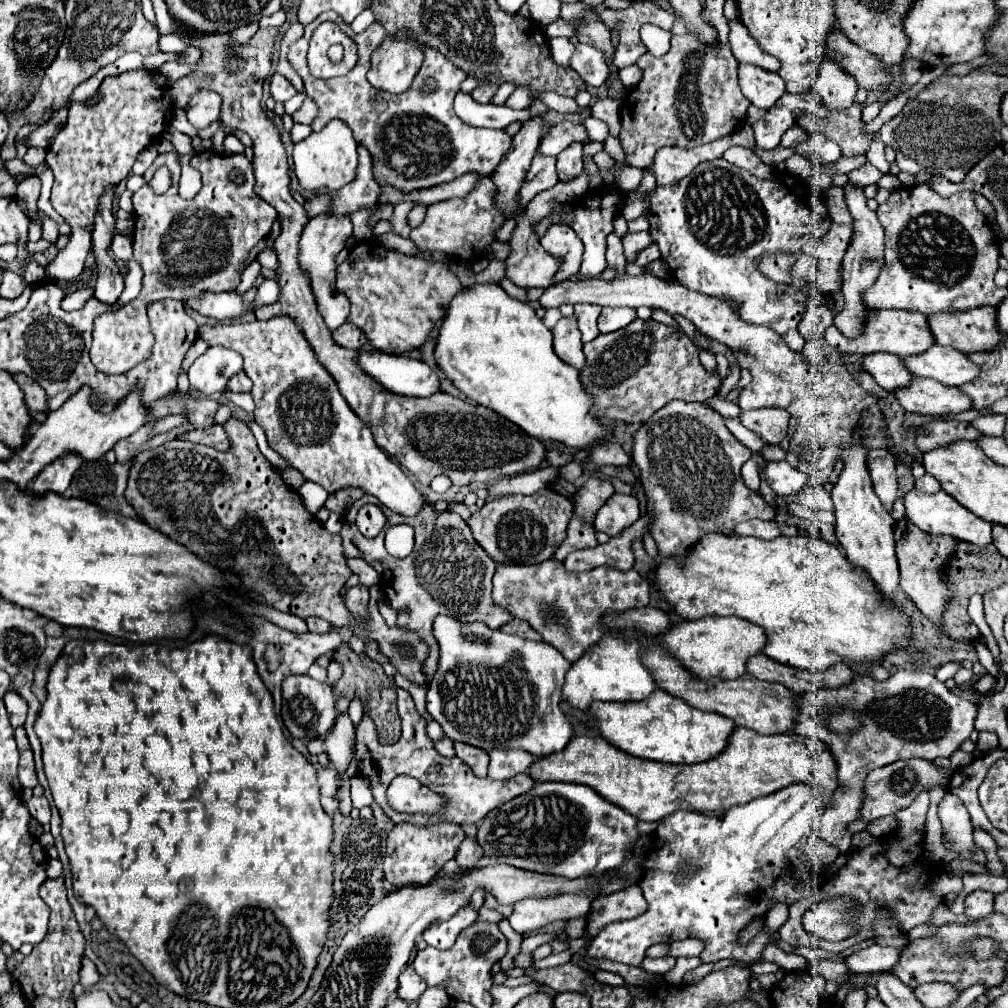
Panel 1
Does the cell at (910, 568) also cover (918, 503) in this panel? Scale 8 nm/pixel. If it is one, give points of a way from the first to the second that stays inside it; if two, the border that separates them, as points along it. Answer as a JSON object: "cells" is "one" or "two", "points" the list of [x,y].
{"cells":"two","points":[[906,517],[906,519],[910,520],[910,523],[915,524],[923,532],[928,532],[930,535],[947,535],[958,541]]}

